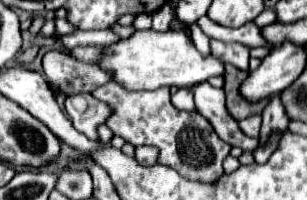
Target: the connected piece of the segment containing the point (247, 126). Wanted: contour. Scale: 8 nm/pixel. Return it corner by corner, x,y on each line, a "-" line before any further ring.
252,115
252,117
248,117
248,119
238,121
240,129
242,129
248,137
260,137
260,123
262,123
262,117
260,117
260,115

